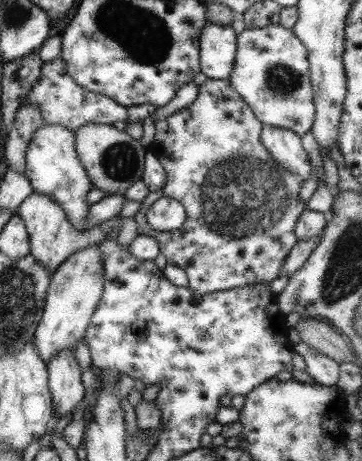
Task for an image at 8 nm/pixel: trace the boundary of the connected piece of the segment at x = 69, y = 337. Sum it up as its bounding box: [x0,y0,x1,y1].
[31,244,103,364]

